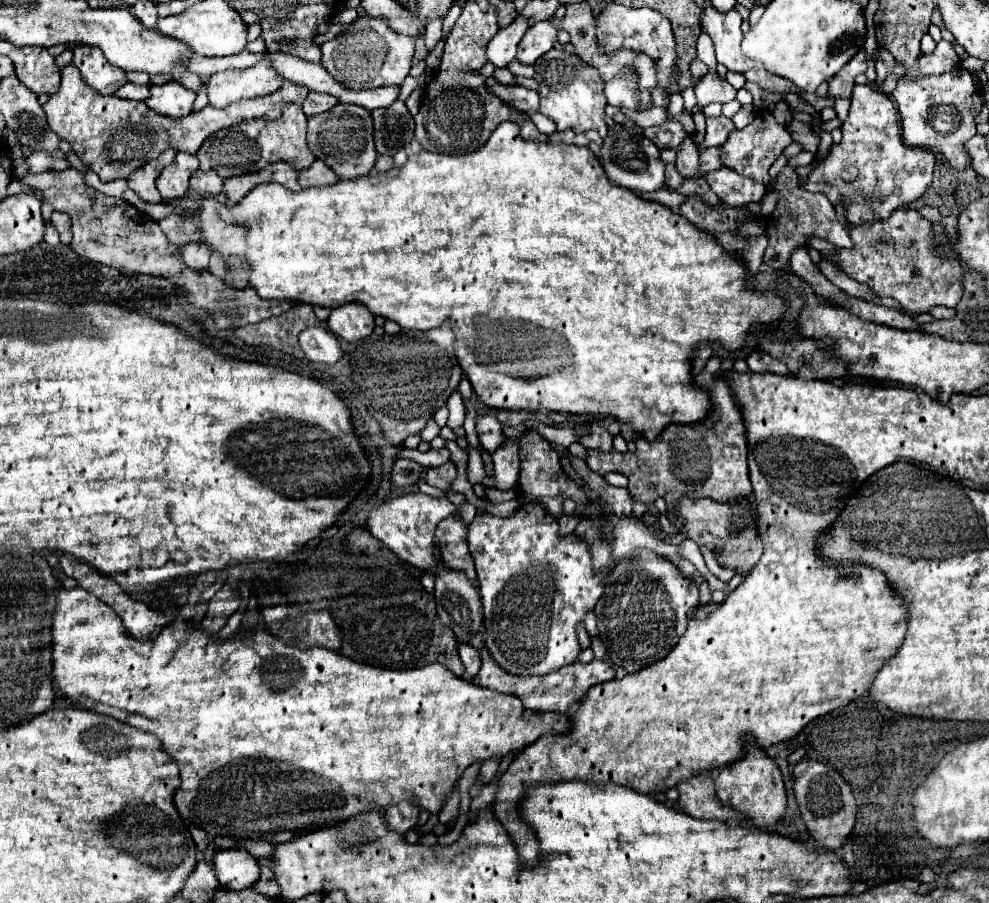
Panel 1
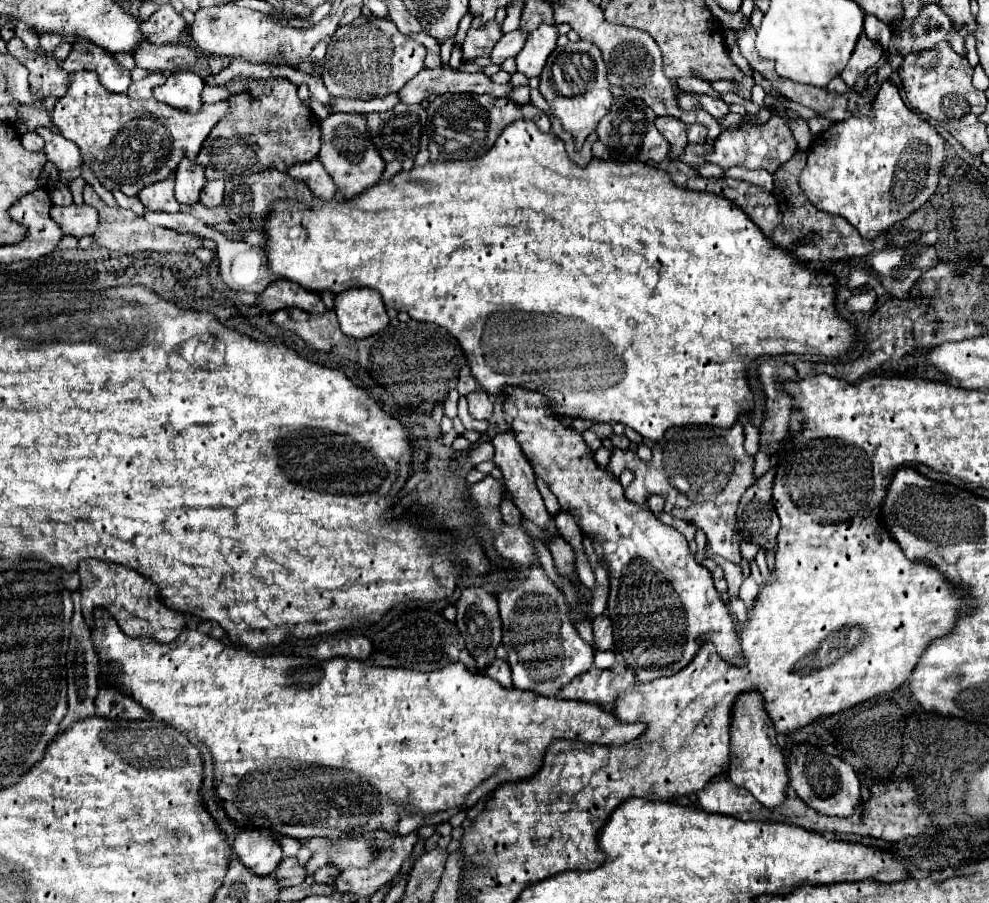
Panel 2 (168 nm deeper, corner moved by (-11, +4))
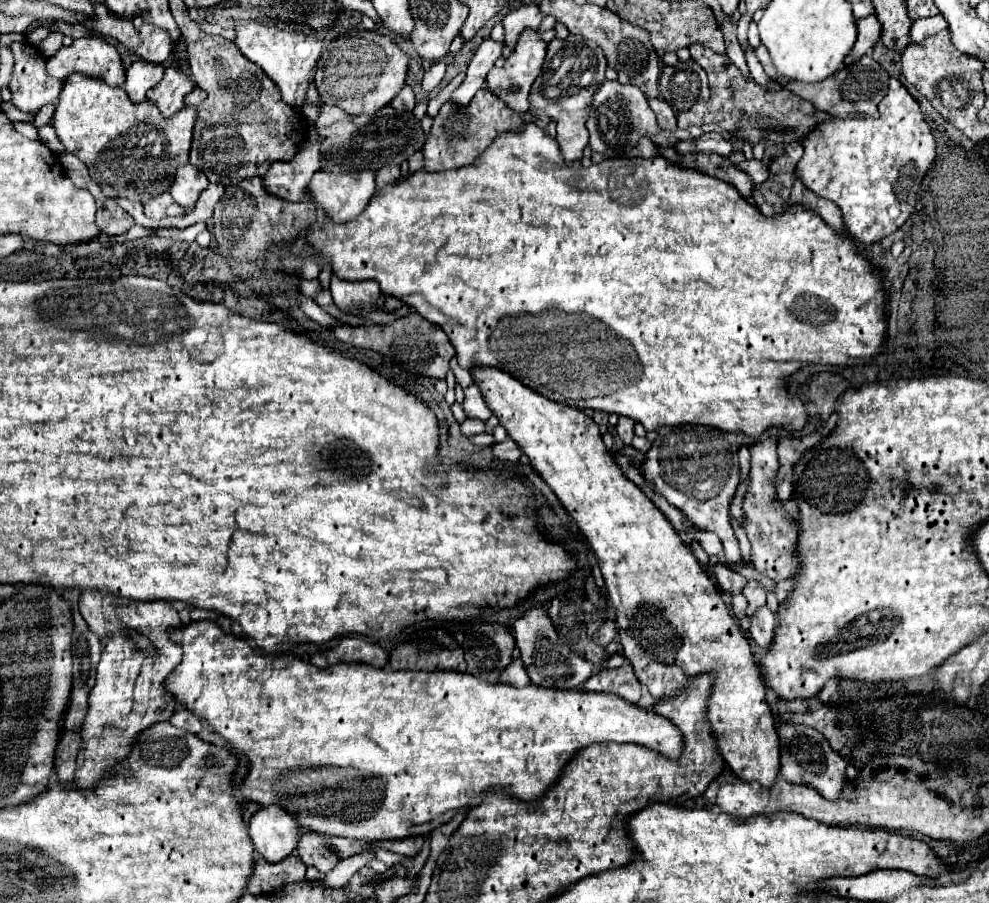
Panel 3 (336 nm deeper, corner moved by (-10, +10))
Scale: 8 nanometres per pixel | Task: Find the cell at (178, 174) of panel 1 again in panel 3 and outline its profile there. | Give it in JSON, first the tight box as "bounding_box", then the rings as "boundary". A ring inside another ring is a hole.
{"bounding_box":[170,164,208,208],"boundary":[[[184,164],[184,166],[178,166],[176,170],[170,194],[180,206],[188,208],[188,206],[194,206],[194,202],[198,200],[200,192],[206,186],[208,186],[206,174],[202,174],[202,170],[198,170],[192,164]]]}

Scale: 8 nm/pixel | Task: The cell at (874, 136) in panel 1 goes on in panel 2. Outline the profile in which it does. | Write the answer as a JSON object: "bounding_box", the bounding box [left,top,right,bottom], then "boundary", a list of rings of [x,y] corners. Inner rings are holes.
{"bounding_box":[799,80,945,240],"boundary":[[[891,80],[881,84],[873,112],[875,120],[851,116],[831,124],[825,134],[815,134],[807,166],[799,176],[799,186],[813,206],[843,216],[867,240],[891,230],[933,196],[945,158],[943,138],[925,118],[905,106]]]}

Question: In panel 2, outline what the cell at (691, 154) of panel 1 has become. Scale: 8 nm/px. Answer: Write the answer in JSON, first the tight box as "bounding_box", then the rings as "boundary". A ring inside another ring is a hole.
{"bounding_box":[687,124,707,144],"boundary":[[[689,124],[687,126],[687,136],[689,136],[691,144],[705,144],[707,128],[703,124]]]}

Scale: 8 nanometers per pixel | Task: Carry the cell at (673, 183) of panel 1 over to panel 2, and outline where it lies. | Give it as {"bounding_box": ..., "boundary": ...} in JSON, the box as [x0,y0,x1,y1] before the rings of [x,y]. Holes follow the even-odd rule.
{"bounding_box":[655,118,687,160],"boundary":[[[655,118],[655,126],[661,130],[661,134],[669,140],[669,146],[671,146],[671,158],[673,160],[679,160],[681,152],[685,150],[687,146],[687,126],[681,122],[681,120],[675,120],[675,118]]]}

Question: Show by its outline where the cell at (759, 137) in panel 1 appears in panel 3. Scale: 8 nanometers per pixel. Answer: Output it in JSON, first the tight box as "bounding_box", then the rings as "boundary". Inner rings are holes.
{"bounding_box":[676,132,732,156],"boundary":[[[710,132],[710,134],[702,134],[698,140],[688,140],[688,142],[678,142],[676,144],[676,150],[680,154],[700,154],[700,152],[706,152],[706,154],[718,154],[718,156],[730,156],[732,154],[732,142],[726,140],[722,134],[716,134],[716,132]]]}

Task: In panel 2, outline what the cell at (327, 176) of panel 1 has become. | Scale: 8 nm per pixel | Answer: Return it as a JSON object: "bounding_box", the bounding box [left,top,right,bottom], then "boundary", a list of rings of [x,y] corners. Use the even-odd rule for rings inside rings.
{"bounding_box":[287,158,335,200],"boundary":[[[319,158],[307,162],[307,164],[295,164],[295,168],[289,168],[287,174],[295,180],[307,182],[309,190],[313,192],[315,198],[319,200],[331,200],[335,196],[335,184],[325,172],[323,164]]]}

